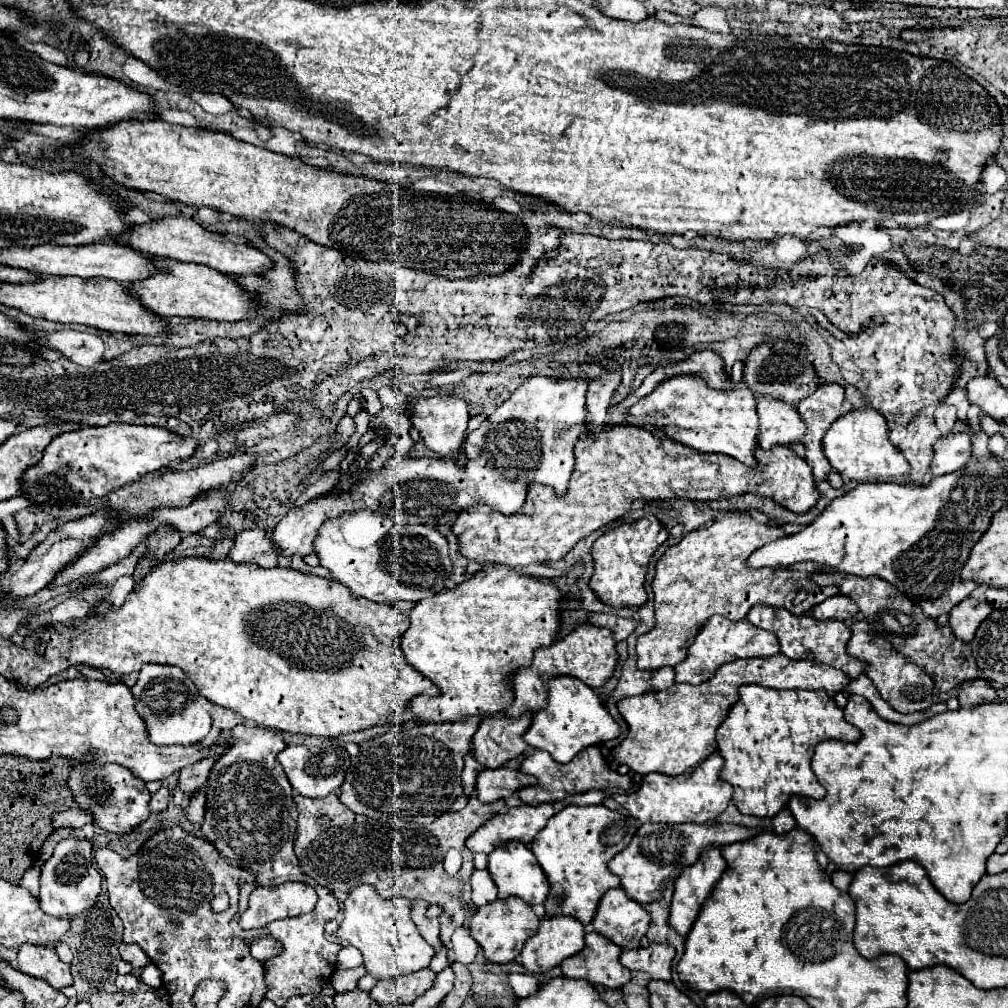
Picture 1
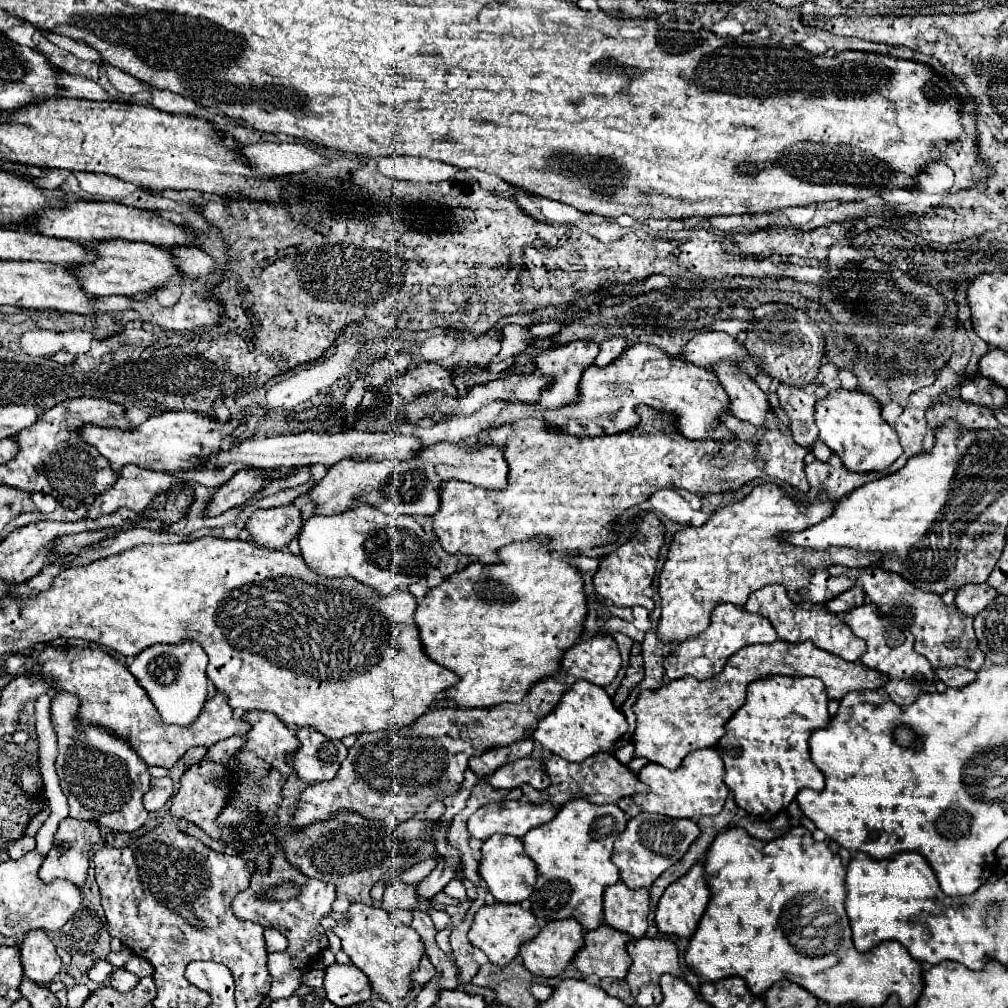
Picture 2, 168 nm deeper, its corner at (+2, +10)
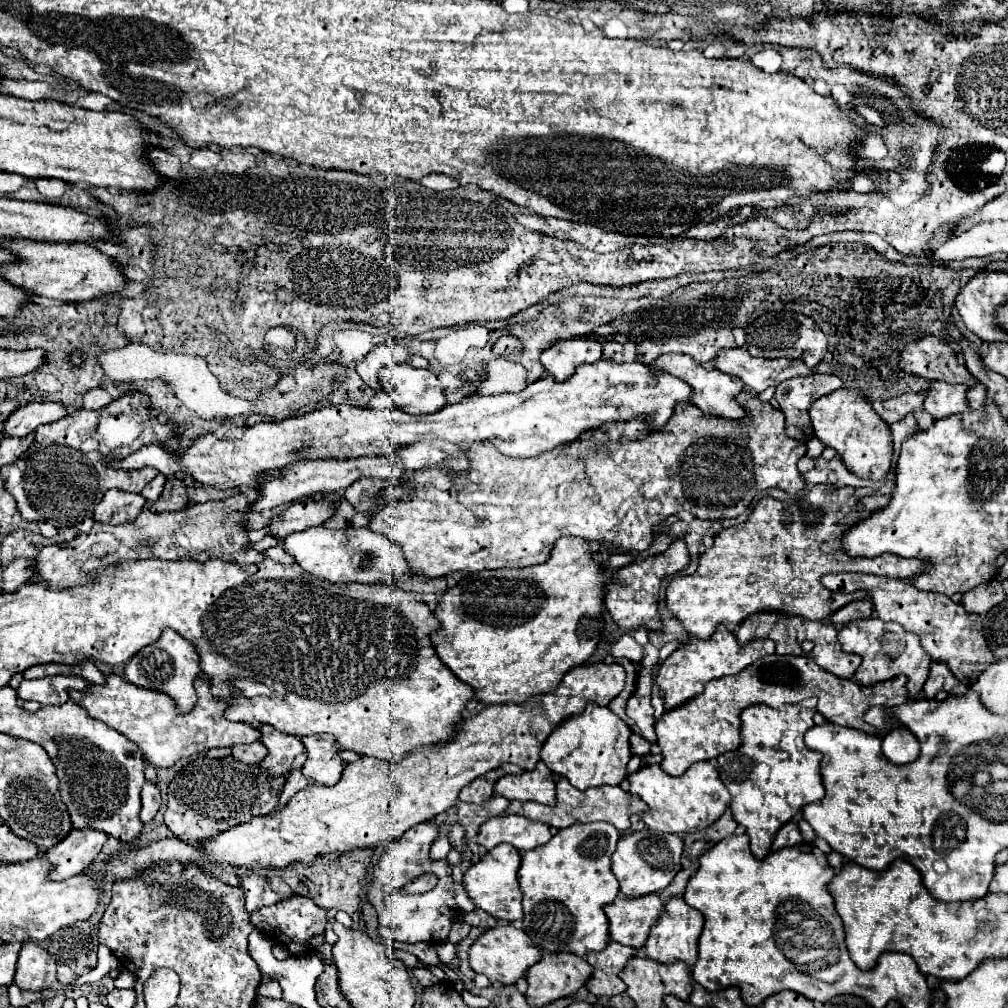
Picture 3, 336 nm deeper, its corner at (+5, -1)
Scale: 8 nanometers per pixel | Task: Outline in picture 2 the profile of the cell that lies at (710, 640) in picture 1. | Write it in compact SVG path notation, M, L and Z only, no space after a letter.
M721 603L711 613L711 625L703 633L681 641L679 647L665 659L665 663L663 663L665 675L671 681L683 679L687 675L693 675L695 679L711 679L713 675L717 675L725 667L727 659L731 655L735 655L739 649L743 649L747 645L773 643L773 641L777 641L777 633L773 629L773 625L769 623L769 619L765 619L761 615L747 613L731 603Z

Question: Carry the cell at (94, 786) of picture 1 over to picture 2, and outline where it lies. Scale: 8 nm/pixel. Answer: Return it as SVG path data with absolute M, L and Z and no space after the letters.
M55 691L51 699L51 725L57 733L57 775L69 803L69 817L99 823L111 831L131 833L147 821L143 795L151 775L135 747L107 727L79 725L79 699L67 691Z

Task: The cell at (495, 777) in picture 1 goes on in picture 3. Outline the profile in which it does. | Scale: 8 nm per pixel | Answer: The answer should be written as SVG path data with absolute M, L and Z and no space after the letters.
M538 762L534 770L528 770L520 776L502 776L496 780L494 794L500 794L508 800L520 802L540 802L552 806L556 802L556 780L544 762Z

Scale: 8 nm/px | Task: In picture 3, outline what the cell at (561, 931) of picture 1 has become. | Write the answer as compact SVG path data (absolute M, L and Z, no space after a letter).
M544 952L526 972L526 1000L532 1006L544 1006L552 1000L570 996L586 984L590 974L592 966L576 954Z

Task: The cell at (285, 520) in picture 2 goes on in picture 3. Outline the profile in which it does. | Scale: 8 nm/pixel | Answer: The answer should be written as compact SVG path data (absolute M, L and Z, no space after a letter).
M304 500L292 504L284 514L274 516L266 528L270 536L274 536L276 540L284 540L288 534L324 524L332 514L334 514L332 504L326 504L322 500L320 502Z

